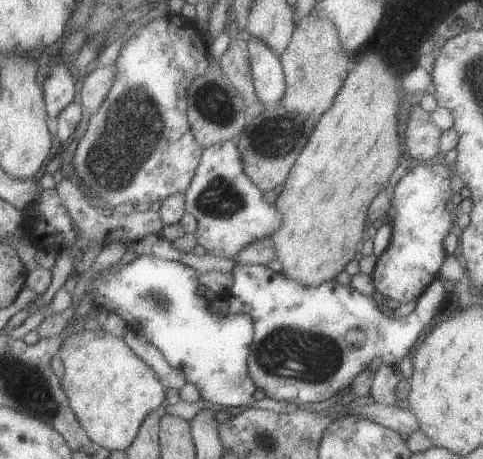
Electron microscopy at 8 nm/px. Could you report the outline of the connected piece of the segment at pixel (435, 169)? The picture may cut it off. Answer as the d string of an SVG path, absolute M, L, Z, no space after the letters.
M416 163L414 168L394 186L391 206L396 209L397 214L396 219L391 220L393 234L390 245L377 259L370 274L375 291L386 298L396 299L401 305L419 298L438 277L438 271L447 256L442 241L450 231L457 231L456 223L446 209L446 203L454 195L450 188L454 172L448 170L446 164Z

